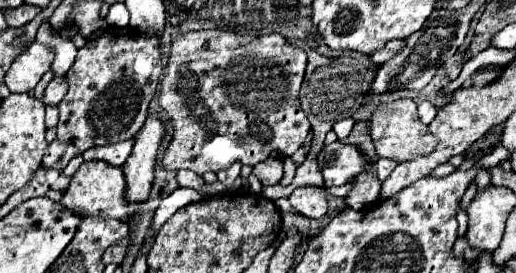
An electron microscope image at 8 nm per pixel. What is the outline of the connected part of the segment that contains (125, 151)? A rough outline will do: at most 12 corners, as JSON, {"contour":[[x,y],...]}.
{"contour":[[134,140],[96,146],[82,158],[104,160],[122,166],[130,156]]}

